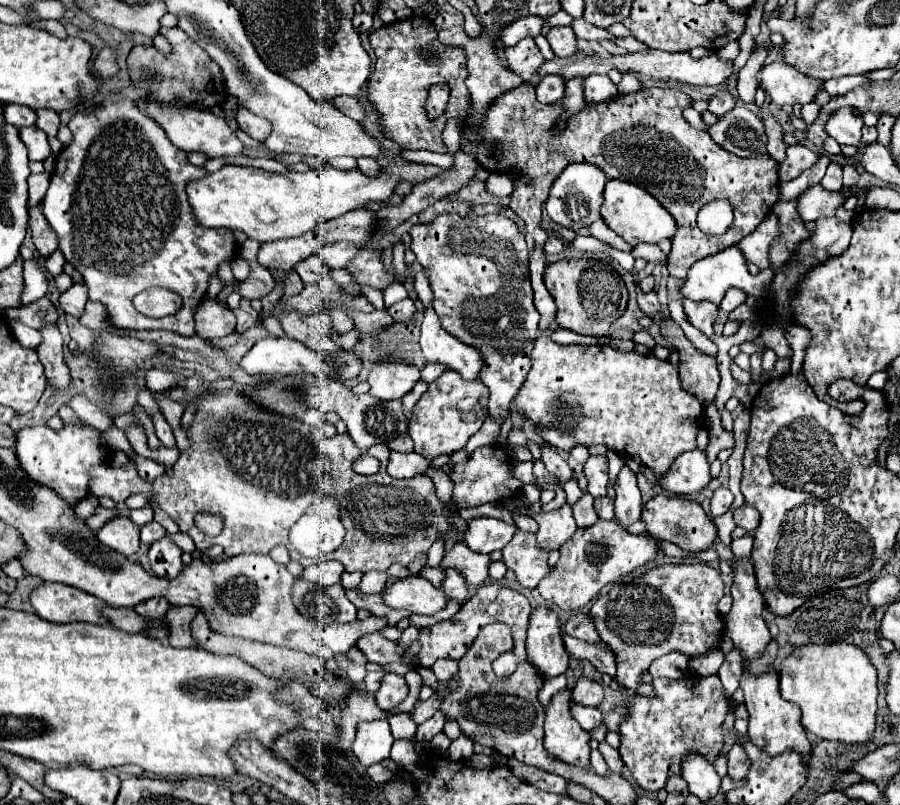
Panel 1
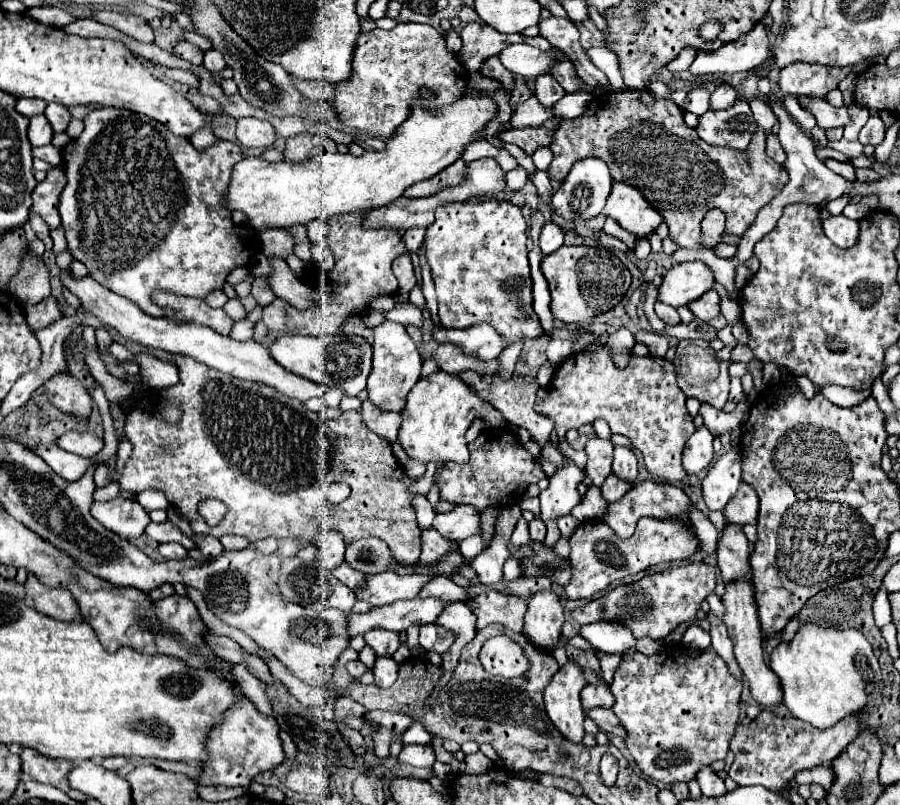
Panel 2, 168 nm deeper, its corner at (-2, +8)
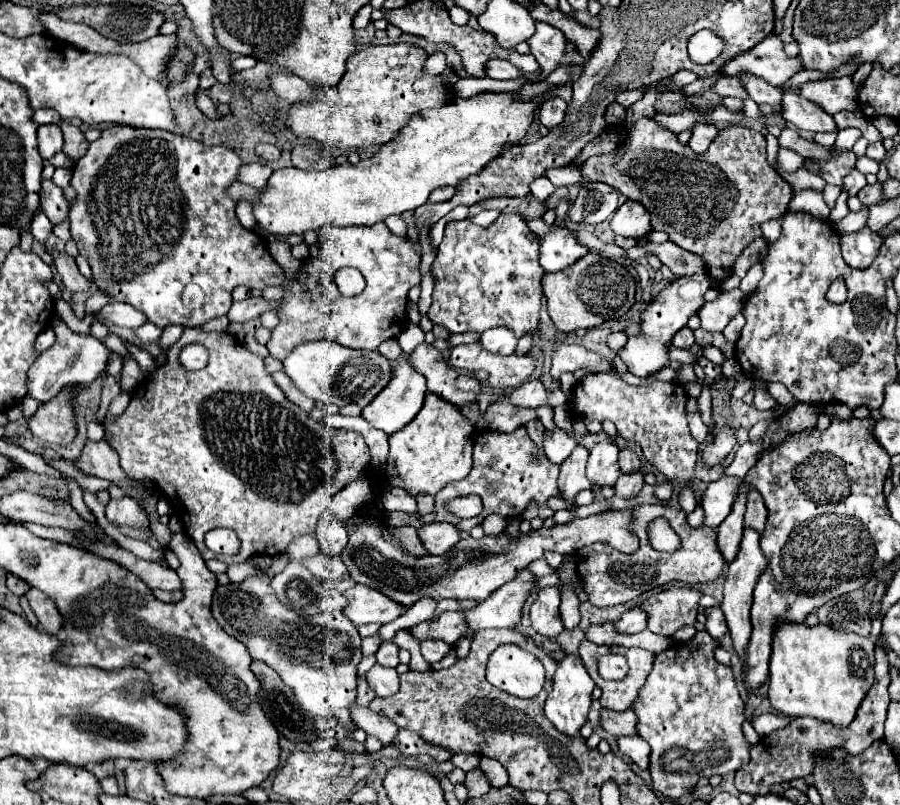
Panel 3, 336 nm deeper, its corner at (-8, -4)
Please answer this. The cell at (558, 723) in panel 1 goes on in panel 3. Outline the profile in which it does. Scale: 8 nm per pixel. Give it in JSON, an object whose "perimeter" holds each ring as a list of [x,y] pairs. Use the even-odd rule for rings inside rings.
{"perimeter":[[[567,654],[557,666],[557,672],[553,676],[553,690],[549,692],[549,696],[545,700],[545,716],[553,722],[553,726],[559,732],[573,736],[587,722],[593,688],[595,688],[595,684],[591,680],[591,676],[587,674],[585,666],[581,664],[581,658],[575,654]]]}

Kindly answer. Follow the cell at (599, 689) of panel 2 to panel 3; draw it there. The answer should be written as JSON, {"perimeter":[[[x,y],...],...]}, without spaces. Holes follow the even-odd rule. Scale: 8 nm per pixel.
{"perimeter":[[[601,710],[601,726],[607,734],[611,734],[615,738],[635,736],[637,734],[637,716],[633,710],[627,710],[627,712]]]}

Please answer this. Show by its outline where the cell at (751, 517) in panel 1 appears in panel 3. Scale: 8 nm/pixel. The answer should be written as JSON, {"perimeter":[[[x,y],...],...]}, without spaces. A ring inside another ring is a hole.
{"perimeter":[[[751,488],[747,494],[747,512],[745,512],[745,526],[755,528],[757,532],[765,530],[765,520],[767,520],[767,508],[761,498],[761,494]]]}

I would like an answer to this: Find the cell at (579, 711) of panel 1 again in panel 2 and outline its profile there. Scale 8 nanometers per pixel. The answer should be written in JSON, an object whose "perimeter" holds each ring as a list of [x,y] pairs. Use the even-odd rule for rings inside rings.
{"perimeter":[[[611,708],[587,710],[587,712],[585,712],[585,716],[587,716],[587,718],[591,718],[591,720],[599,726],[599,730],[603,730],[603,732],[607,732],[607,734],[617,734],[617,736],[625,738],[623,726],[621,726],[621,722],[617,720],[617,716],[613,714],[613,710],[611,710]]]}

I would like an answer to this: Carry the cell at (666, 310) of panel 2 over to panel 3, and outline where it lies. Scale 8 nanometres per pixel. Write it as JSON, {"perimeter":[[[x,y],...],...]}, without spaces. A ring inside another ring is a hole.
{"perimeter":[[[685,326],[685,328],[681,328],[675,336],[673,336],[673,346],[675,348],[683,348],[683,350],[689,350],[691,346],[693,346],[693,342],[695,342],[695,338],[693,338],[693,332]]]}

